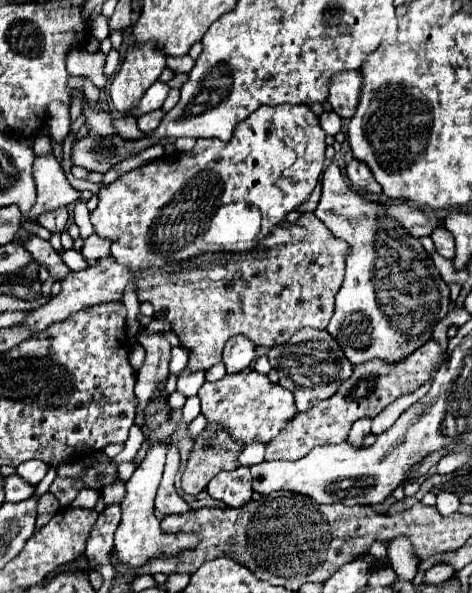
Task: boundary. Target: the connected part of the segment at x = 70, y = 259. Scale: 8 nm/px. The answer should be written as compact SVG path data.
M76 249L62 251L62 253L60 253L60 257L62 257L62 261L64 261L72 271L80 271L80 269L88 267L88 265L86 265L86 261L84 261L84 257L82 257L82 253L80 253L80 251L76 251Z

